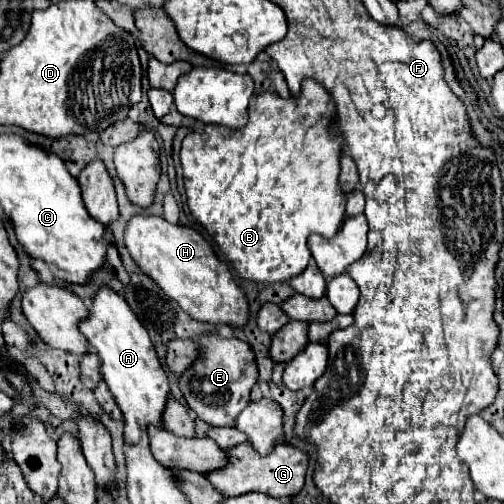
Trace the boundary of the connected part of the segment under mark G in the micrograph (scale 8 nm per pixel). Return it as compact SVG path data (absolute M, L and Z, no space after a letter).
M248 442L232 446L226 450L228 464L224 468L212 470L204 474L208 482L224 496L238 496L246 492L260 492L272 498L290 498L300 492L304 486L304 476L308 468L308 456L292 446L286 444L276 444L268 456L258 456L254 448L250 448Z

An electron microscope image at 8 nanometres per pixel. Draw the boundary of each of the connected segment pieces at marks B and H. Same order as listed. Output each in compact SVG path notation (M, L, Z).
M308 80L302 86L302 96L298 100L294 100L292 96L288 100L284 100L278 94L272 94L272 92L258 94L250 104L248 124L244 128L240 128L238 132L226 132L226 128L218 128L214 124L208 124L204 128L204 132L190 132L184 138L182 150L180 150L180 160L182 160L182 168L184 168L184 186L186 186L190 214L206 228L206 232L210 232L212 240L218 246L220 256L232 264L232 268L236 270L236 274L242 280L256 282L256 284L288 282L290 278L300 276L310 262L310 250L308 250L308 244L306 244L308 236L320 234L322 238L330 240L338 232L338 228L344 220L344 194L338 188L338 156L340 156L342 144L340 144L338 138L332 138L328 134L328 124L330 124L332 116L334 116L334 102L330 100L330 96L326 96L326 92L320 84L314 84L314 80Z
M136 214L126 226L124 244L140 270L150 276L166 292L166 296L176 300L186 314L210 324L246 324L248 304L244 292L232 280L226 262L218 260L210 242L206 242L206 238L194 228L170 224L162 216Z

